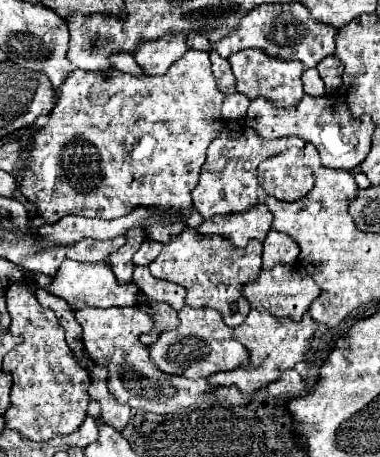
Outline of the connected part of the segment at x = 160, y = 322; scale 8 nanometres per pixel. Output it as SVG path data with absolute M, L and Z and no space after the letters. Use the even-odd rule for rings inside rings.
M151 302L145 306L145 310L149 310L155 324L149 334L141 336L141 342L145 346L151 346L165 330L173 330L177 326L177 312L169 304L161 304L161 302Z

